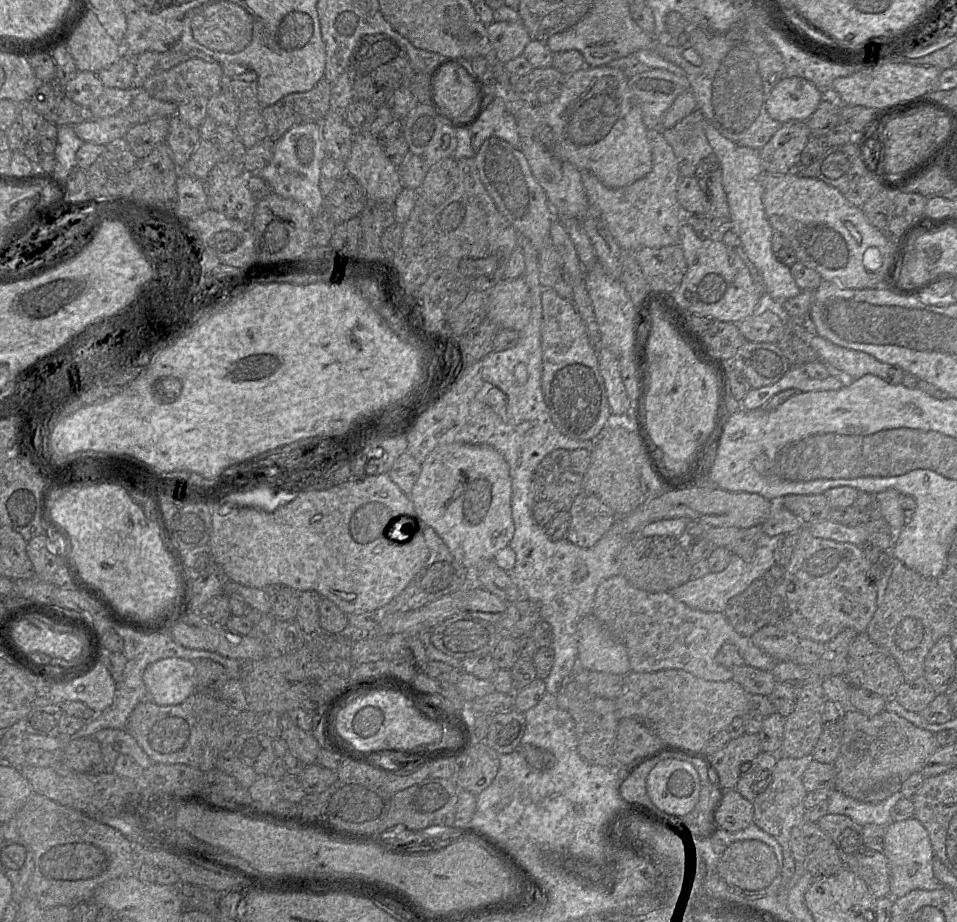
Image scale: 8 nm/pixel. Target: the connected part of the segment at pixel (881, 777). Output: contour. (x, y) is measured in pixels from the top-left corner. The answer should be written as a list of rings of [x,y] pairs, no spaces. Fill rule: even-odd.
[[[846,708],[842,726],[840,751],[833,763],[836,769],[835,790],[863,803],[880,803],[899,792],[904,781],[913,773],[920,772],[939,748],[935,733],[914,725],[894,712],[883,711],[875,716],[868,716],[855,709]]]

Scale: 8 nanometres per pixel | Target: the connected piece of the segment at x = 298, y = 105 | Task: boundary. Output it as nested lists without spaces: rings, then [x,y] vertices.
[[[322,78],[309,91],[292,93],[273,105],[263,106],[261,112],[267,127],[267,138],[276,142],[294,126],[322,123],[331,109],[331,86],[326,79]]]

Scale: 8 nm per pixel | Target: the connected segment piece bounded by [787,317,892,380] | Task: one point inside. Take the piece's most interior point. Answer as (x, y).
(839, 359)

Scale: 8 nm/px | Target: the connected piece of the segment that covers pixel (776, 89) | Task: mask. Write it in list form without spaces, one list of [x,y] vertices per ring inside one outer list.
[[[784,77],[771,90],[766,101],[770,117],[781,124],[789,120],[807,121],[823,99],[823,92],[812,82]]]

